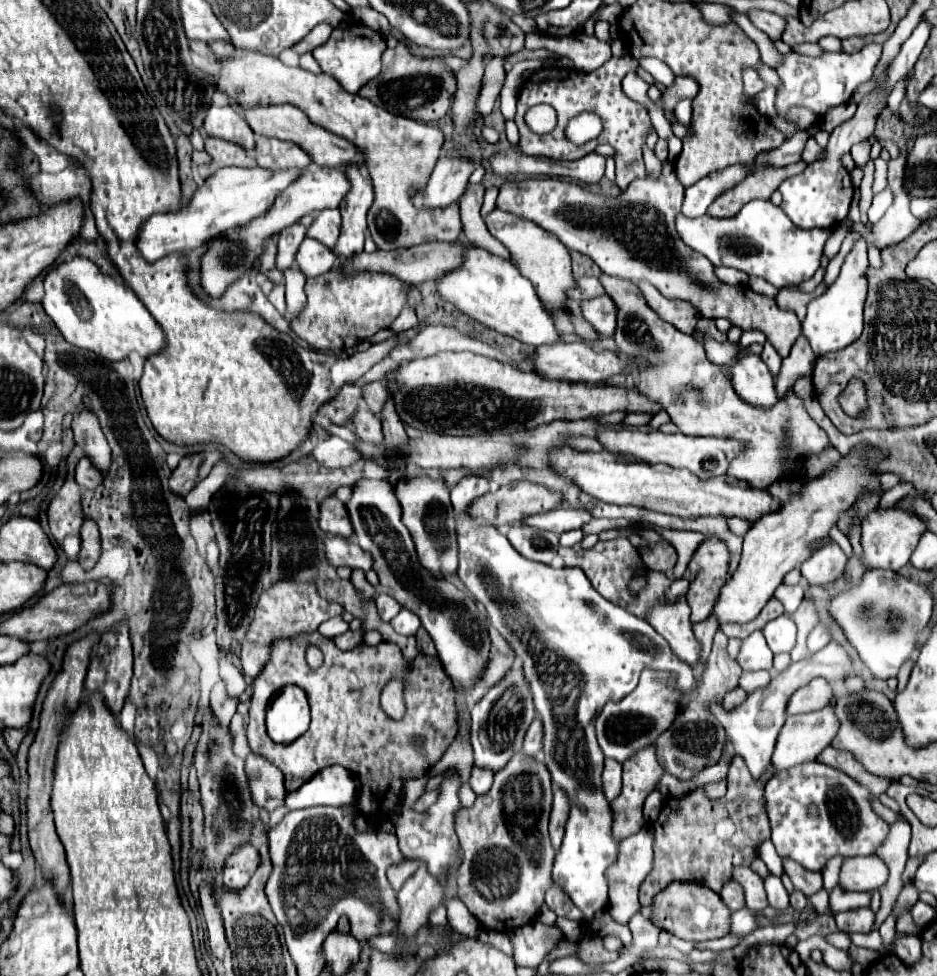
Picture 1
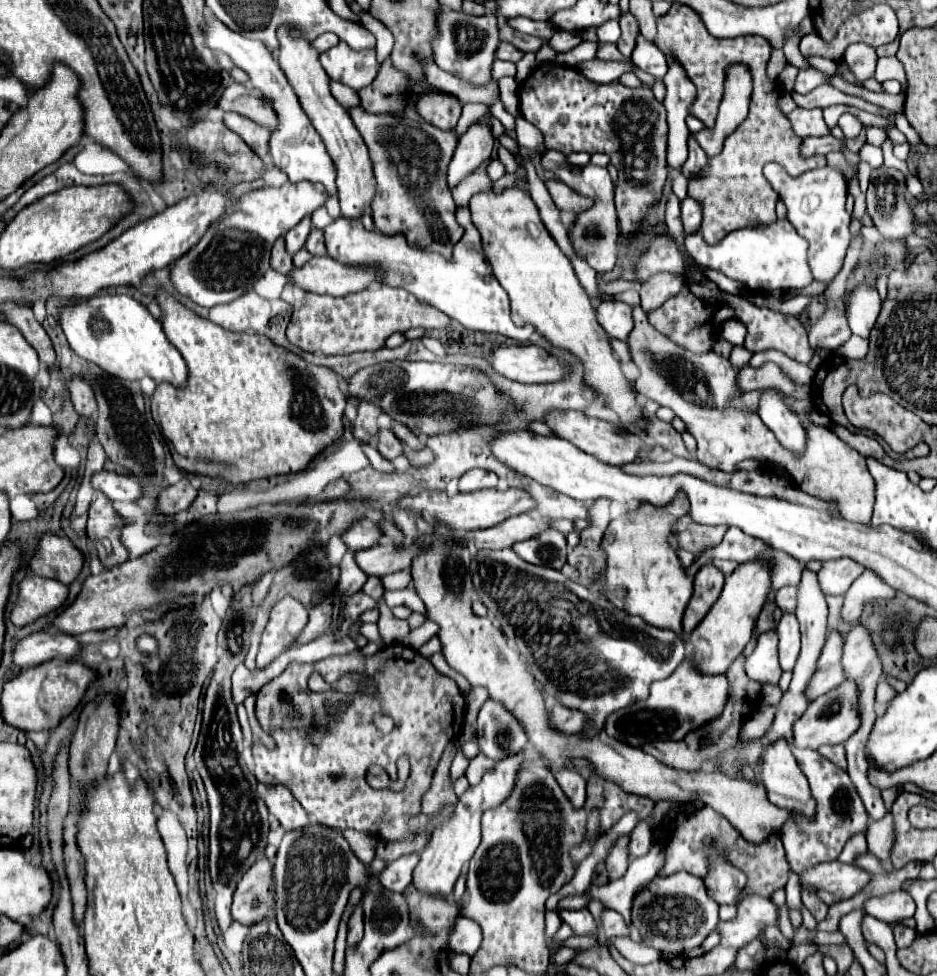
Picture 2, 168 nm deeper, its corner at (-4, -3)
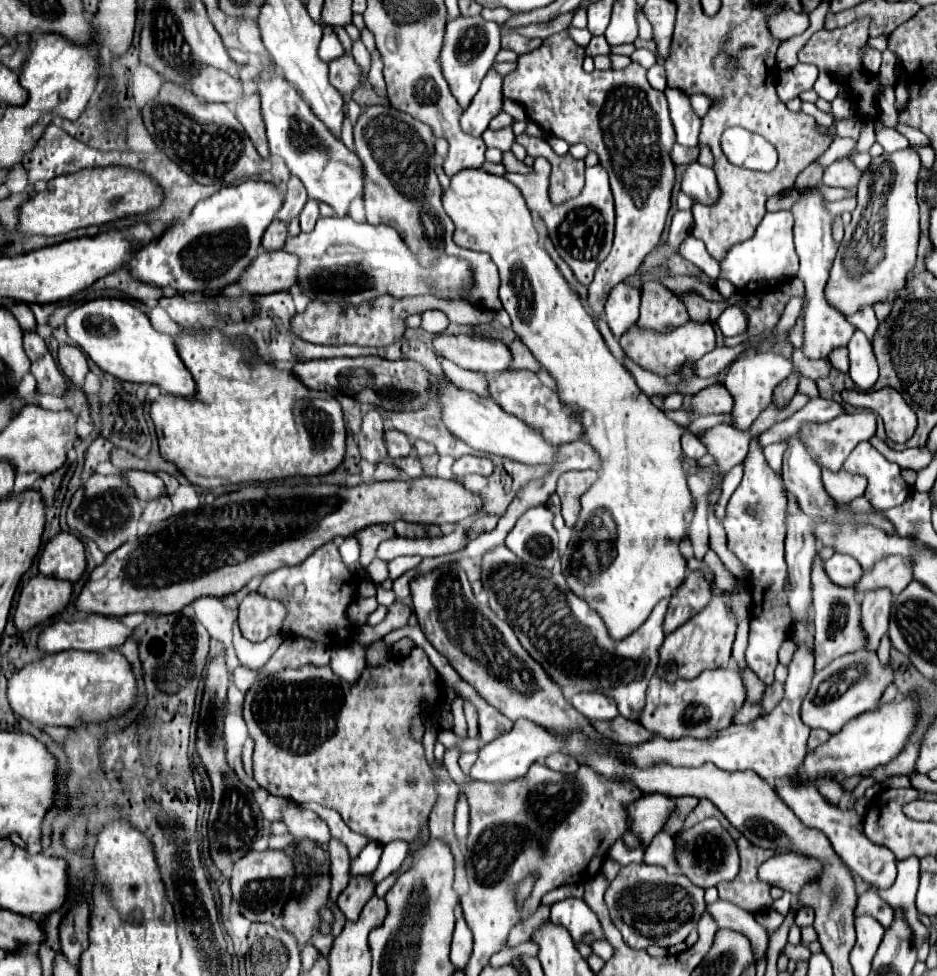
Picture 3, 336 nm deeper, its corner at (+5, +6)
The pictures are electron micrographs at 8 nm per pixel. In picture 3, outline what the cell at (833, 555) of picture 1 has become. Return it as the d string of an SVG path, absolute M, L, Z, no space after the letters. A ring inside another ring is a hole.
M834 554L830 560L826 560L824 570L836 586L852 586L856 582L856 576L862 576L862 568L852 556L840 554Z

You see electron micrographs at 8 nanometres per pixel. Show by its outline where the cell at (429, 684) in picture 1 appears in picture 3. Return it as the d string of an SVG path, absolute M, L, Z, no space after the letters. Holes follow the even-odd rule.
M414 648L408 656L390 656L384 664L378 664L378 666L366 666L356 682L344 682L340 676L336 676L332 672L330 666L286 668L286 670L280 670L276 674L264 676L246 692L246 698L244 698L244 720L246 720L250 736L256 742L256 746L254 746L254 780L262 788L266 788L270 794L282 796L290 802L296 802L296 804L316 802L324 808L336 810L354 832L364 834L370 840L376 840L380 844L388 844L392 840L412 842L416 832L418 832L418 826L428 818L428 814L430 814L430 810L436 802L434 774L432 774L432 768L428 766L428 762L424 758L422 744L418 740L414 740L414 736L412 736L412 722L414 722L416 716L426 712L438 700L440 700L440 674L430 664L430 660L428 660L428 656L424 654L422 648ZM410 778L414 780L414 786L408 784Z

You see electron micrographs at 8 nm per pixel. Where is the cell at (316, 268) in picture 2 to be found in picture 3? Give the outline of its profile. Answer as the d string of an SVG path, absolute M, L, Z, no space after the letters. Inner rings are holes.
M276 250L262 252L258 260L252 262L252 268L244 272L238 280L242 288L246 288L252 296L264 296L280 290L288 290L298 282L298 256Z

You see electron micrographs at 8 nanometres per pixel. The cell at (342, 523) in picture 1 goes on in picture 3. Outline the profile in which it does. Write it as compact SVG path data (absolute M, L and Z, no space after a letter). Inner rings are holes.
M376 524L376 526L368 526L360 532L356 532L356 538L360 542L362 548L362 556L360 556L360 564L366 568L372 562L372 556L378 548L378 544L382 540L388 540L394 536L394 528L392 524Z

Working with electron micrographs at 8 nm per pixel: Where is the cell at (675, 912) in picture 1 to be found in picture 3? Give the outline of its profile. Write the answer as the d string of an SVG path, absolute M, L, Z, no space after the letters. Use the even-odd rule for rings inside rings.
M648 864L624 866L610 882L604 900L624 942L634 950L644 950L650 944L668 948L684 942L706 910L702 888L692 884L684 874L668 874L664 866Z

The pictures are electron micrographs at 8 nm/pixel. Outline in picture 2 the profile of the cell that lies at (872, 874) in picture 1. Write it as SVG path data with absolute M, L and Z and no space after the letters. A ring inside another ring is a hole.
M831 861L805 869L805 873L799 875L799 885L803 891L815 891L823 903L833 905L859 893L869 879L871 875L855 865Z

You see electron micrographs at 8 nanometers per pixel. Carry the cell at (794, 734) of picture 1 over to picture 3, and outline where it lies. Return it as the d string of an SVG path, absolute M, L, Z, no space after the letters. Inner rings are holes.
M852 652L834 660L822 672L816 672L812 678L812 686L802 702L800 716L802 722L810 728L824 728L830 734L836 734L848 724L852 718L872 710L878 706L878 700L884 688L892 682L892 666L882 666L878 656L872 652Z

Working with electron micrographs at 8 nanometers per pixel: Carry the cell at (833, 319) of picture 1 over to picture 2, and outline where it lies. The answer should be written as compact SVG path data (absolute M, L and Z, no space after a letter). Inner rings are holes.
M855 287L847 299L847 319L851 333L859 337L869 337L873 323L877 323L881 311L881 299L875 287Z

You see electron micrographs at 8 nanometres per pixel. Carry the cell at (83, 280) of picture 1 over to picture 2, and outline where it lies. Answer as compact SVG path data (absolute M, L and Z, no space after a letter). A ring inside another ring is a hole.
M127 295L91 297L85 303L61 311L61 327L71 349L99 365L113 377L139 381L151 377L155 383L183 387L187 383L187 365L181 353L171 345L159 321L139 301Z

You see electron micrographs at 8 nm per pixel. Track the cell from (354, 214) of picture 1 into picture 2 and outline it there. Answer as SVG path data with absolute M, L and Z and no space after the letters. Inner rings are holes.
M285 25L277 31L279 39L279 65L283 73L287 75L293 91L299 97L299 103L307 117L311 119L313 127L319 131L323 137L323 143L337 167L337 189L339 189L339 203L341 211L345 217L359 217L365 207L369 207L373 193L375 193L375 183L373 183L373 163L367 151L367 145L363 137L357 133L353 119L349 117L349 111L331 97L329 89L329 75L319 63L319 53L317 49L311 47L311 41L305 41L305 37L295 37L293 29L285 29Z

